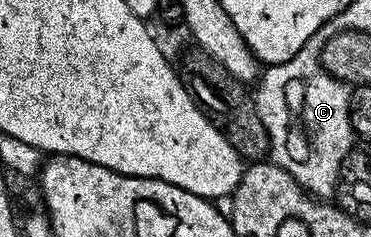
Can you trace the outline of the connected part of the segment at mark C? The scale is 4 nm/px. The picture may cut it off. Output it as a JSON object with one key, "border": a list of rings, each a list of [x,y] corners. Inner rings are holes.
{"border":[[[314,38],[289,61],[267,66],[253,97],[258,116],[269,132],[272,162],[285,168],[309,194],[329,200],[335,194],[341,161],[355,144],[351,124],[353,98],[350,87],[324,69],[320,56],[321,44]]]}

